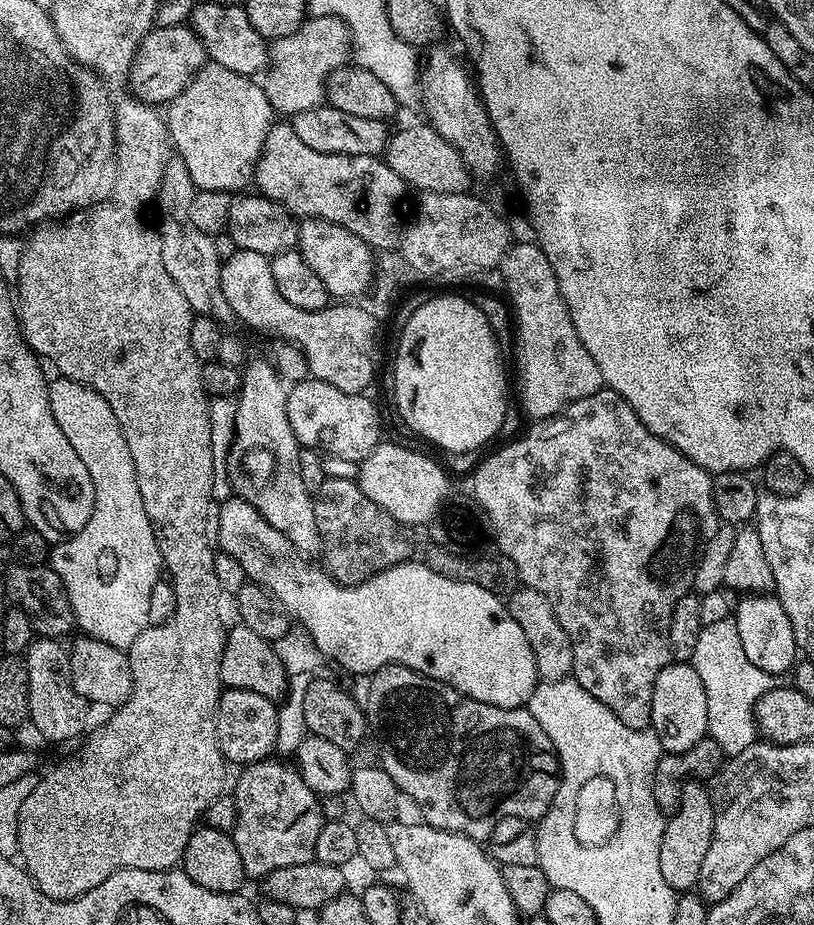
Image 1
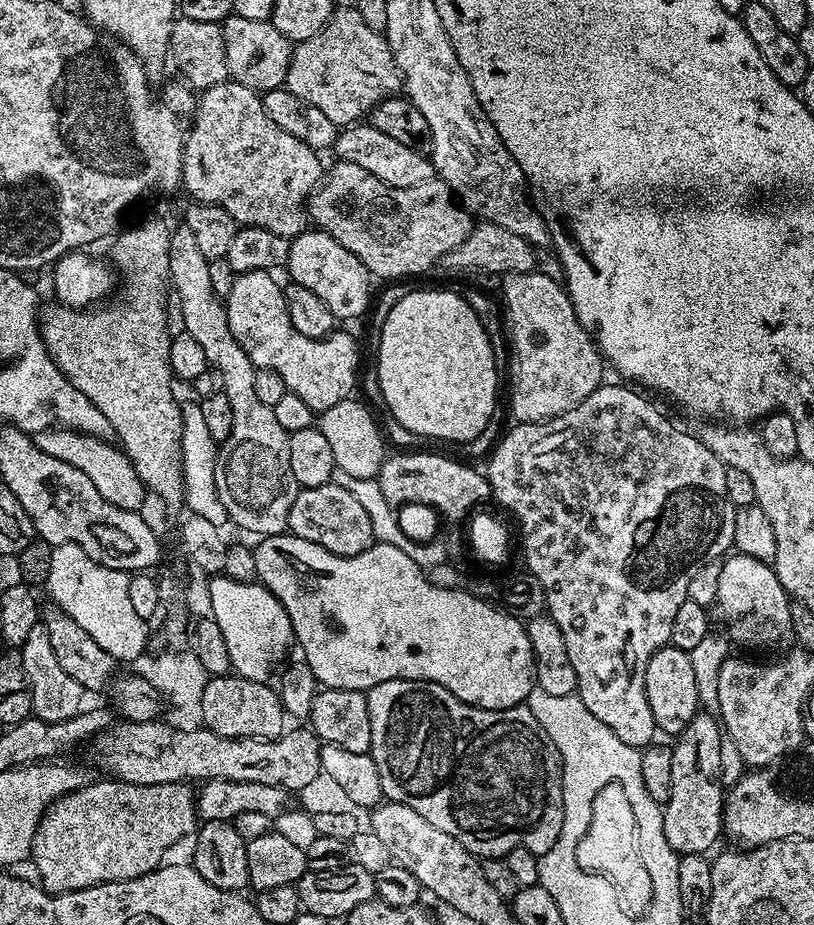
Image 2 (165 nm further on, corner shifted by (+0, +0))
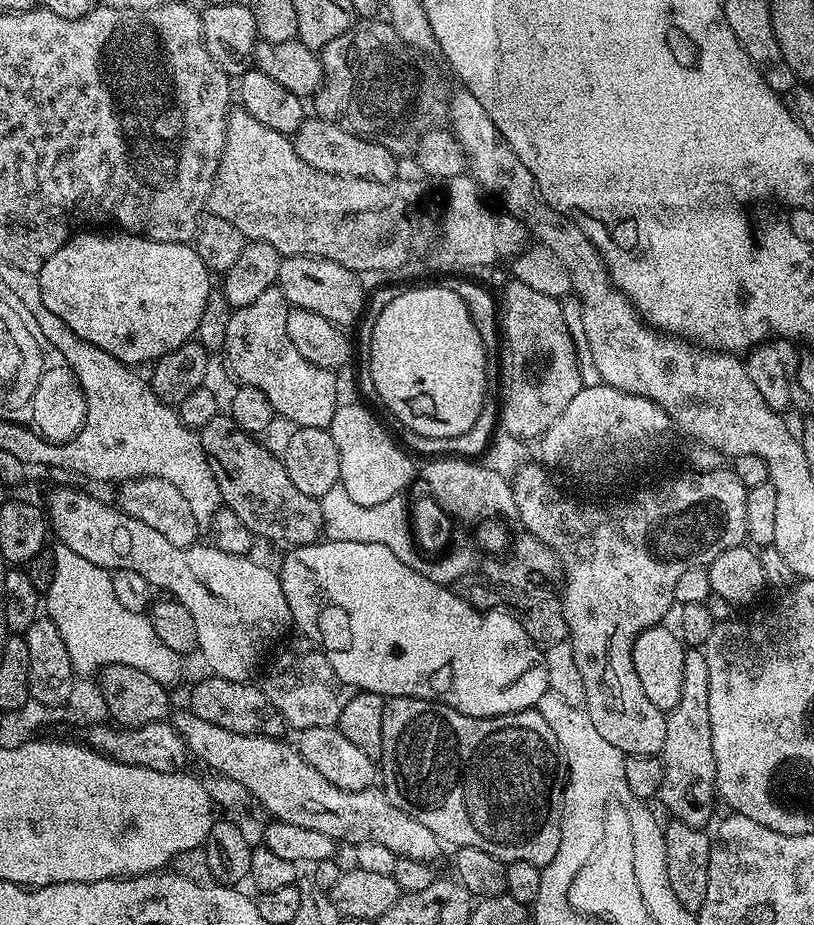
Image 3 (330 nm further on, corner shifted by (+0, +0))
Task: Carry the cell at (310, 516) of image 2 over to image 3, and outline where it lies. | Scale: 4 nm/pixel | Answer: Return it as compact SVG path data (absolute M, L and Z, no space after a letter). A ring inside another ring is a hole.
M218 414L206 422L206 426L199 428L202 450L210 462L210 470L214 474L214 482L218 482L218 490L223 507L234 510L238 518L242 518L243 524L252 531L253 537L264 540L273 540L283 546L299 546L302 544L315 544L321 539L324 519L317 497L310 494L302 494L302 490L294 487L294 482L284 469L283 459L272 452L264 452L259 444L259 439L253 438L247 432L239 428L228 414Z

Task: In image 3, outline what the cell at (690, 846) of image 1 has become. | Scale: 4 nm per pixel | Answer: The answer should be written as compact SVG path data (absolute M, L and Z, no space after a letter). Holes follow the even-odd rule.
M688 648L682 662L682 698L678 698L678 706L666 714L666 742L662 753L664 777L658 800L664 803L671 819L702 829L713 823L712 811L718 805L714 748L710 746L709 698L710 674L706 658L700 648Z

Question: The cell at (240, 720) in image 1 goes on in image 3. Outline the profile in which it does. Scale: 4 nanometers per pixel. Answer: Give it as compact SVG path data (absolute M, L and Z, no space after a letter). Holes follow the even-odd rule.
M208 674L192 688L188 696L187 707L198 718L206 718L206 722L214 722L214 726L222 726L222 730L234 730L234 734L247 736L283 737L286 725L282 714L274 710L274 702L266 698L263 687L243 680L227 680L215 674Z

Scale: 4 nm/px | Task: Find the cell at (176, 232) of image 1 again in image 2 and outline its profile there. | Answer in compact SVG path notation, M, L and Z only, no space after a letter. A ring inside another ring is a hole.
M183 226L177 227L170 238L170 270L168 275L170 277L171 287L174 289L174 296L180 299L180 316L184 319L182 325L183 331L190 334L190 338L194 338L202 346L203 352L206 354L209 365L220 371L220 383L222 390L226 394L226 398L230 398L230 406L234 409L234 426L230 438L226 438L219 445L216 453L216 493L218 498L222 498L222 506L226 506L226 514L229 521L234 525L237 524L240 528L245 528L248 532L253 532L256 538L263 538L266 536L275 536L277 534L284 534L288 532L288 519L290 518L290 506L294 506L294 498L300 492L300 483L294 478L294 470L290 470L290 442L288 441L290 433L282 430L282 425L279 424L278 418L274 418L274 410L272 406L266 405L259 399L254 392L254 378L257 368L252 365L250 358L246 354L246 350L242 350L242 346L238 344L238 338L234 338L234 334L230 332L230 322L228 321L228 310L225 301L221 296L214 292L213 283L210 282L210 266L209 260L198 250L198 246L194 239L194 234L190 234L190 230Z

